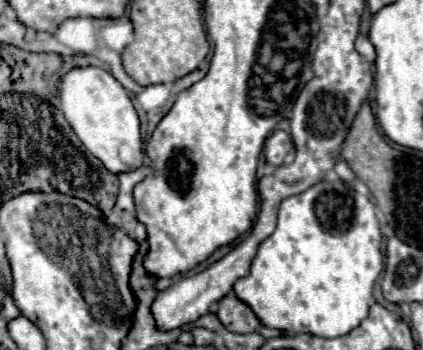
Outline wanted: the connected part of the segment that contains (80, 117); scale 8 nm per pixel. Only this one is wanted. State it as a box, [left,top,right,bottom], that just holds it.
[60,66,142,174]

